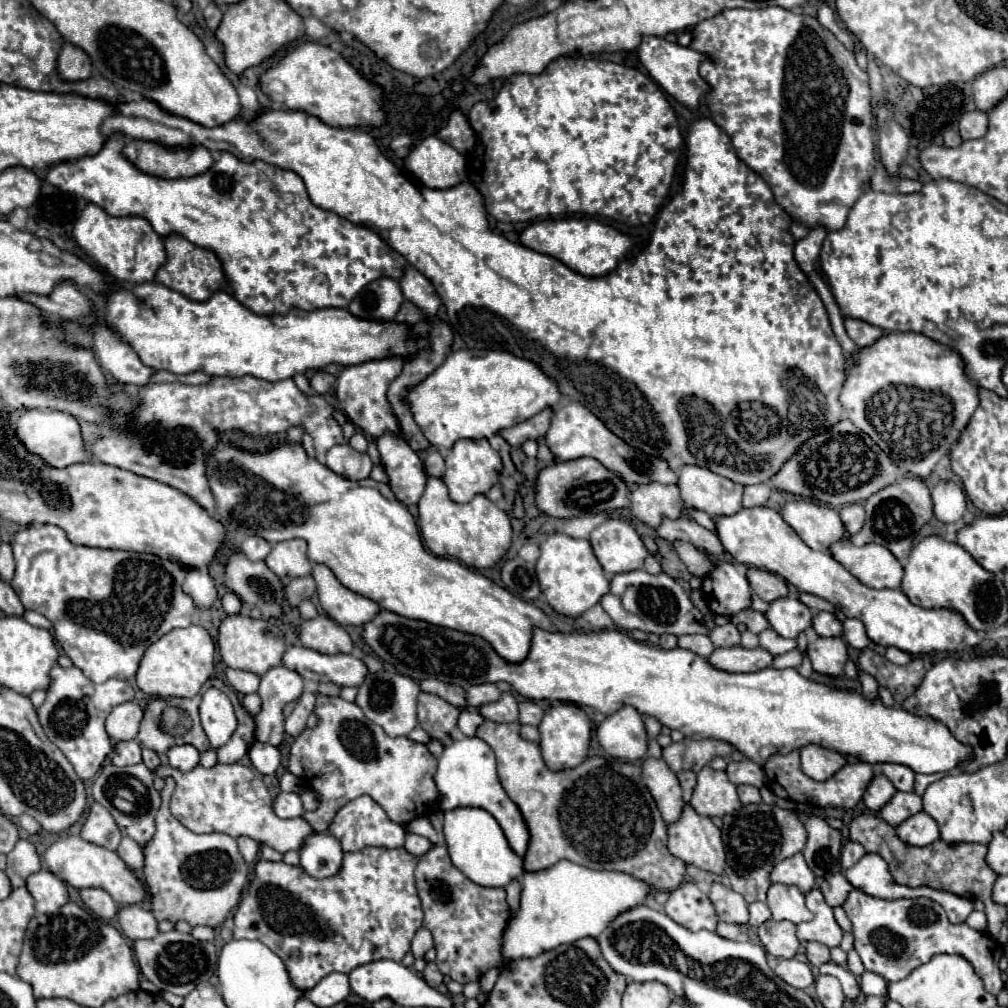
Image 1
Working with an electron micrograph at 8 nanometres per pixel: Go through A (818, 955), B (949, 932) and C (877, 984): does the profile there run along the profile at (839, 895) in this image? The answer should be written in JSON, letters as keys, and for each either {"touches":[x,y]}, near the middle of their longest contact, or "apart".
{"A":"apart","B":{"touches":[846,897]},"C":"apart"}

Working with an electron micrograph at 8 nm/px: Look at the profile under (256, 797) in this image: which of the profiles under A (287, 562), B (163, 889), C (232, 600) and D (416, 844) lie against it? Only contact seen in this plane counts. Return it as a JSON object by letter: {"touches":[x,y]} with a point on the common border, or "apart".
{"A":"apart","B":{"touches":[183,823]},"C":"apart","D":"apart"}

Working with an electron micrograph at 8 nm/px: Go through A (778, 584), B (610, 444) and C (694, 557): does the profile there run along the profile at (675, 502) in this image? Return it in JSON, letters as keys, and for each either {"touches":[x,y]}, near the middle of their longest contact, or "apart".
{"A":"apart","B":{"touches":[656,481]},"C":"apart"}

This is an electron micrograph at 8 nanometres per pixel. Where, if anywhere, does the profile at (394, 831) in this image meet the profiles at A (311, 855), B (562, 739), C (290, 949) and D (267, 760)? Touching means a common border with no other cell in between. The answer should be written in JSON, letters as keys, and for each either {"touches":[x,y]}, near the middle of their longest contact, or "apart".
{"A":{"touches":[336,839]},"B":"apart","C":{"touches":[374,846]},"D":"apart"}

